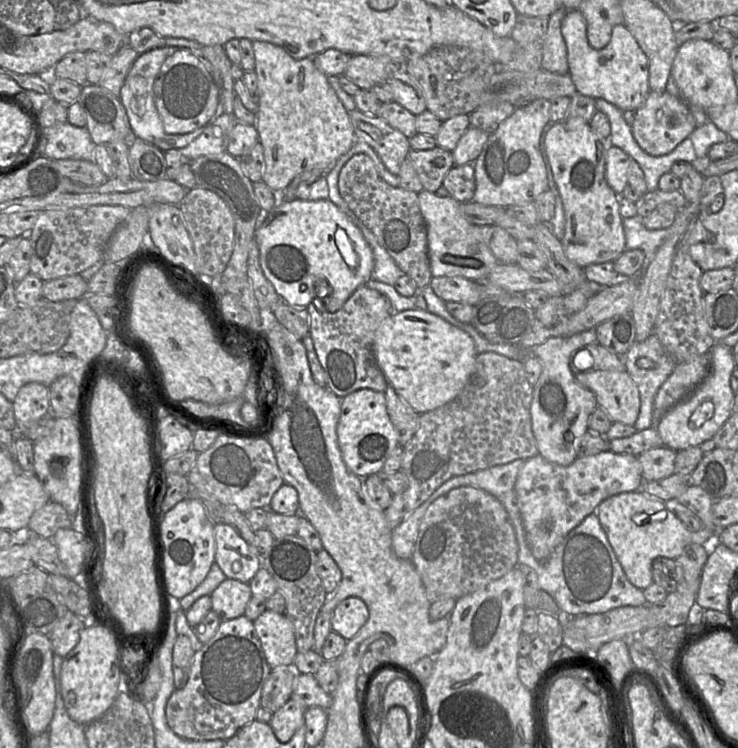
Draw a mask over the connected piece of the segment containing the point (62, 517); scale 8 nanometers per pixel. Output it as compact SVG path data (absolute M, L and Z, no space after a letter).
M49 500L32 515L28 528L43 538L52 539L57 530L71 528L72 519L61 504Z

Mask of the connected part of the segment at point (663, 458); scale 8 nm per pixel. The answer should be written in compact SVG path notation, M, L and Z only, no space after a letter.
M663 445L639 455L637 458L641 465L643 481L663 479L675 473L676 456L676 450Z

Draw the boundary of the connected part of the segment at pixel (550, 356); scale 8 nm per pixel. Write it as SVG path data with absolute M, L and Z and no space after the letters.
M595 328L568 337L553 337L532 348L532 354L540 359L542 373L534 385L530 406L532 431L537 442L538 454L558 465L569 465L577 458L577 448L588 431L588 420L598 406L592 391L579 384L570 366L574 351L596 344Z

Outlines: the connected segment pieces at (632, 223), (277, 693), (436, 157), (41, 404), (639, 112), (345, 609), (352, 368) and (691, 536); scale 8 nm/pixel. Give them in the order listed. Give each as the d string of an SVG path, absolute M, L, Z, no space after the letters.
M626 217L622 221L626 249L640 249L646 254L643 269L655 258L657 249L669 236L669 228L649 230L641 223L640 217Z
M293 664L272 668L262 689L261 707L273 713L279 710L292 697L294 678L300 674Z
M439 146L429 150L410 150L407 156L411 160L414 169L419 177L424 190L429 192L437 192L442 187L445 175L454 166L452 152L447 151Z
M30 382L20 388L12 402L17 429L20 424L30 424L50 416L50 394L47 386Z
M650 91L645 102L631 114L630 125L638 145L652 156L670 153L696 128L695 119L685 102L667 91Z
M348 597L341 601L333 611L332 631L348 641L357 635L368 617L368 608L363 600L357 597Z
M365 284L359 286L336 312L327 311L318 296L306 310L309 335L325 373L326 387L340 398L364 388L385 393L388 382L374 355L374 338L379 326L394 312L389 299Z
M637 490L633 492L624 492L611 496L602 501L595 510L599 522L607 535L607 539L620 562L623 571L628 580L637 588L644 590L649 587L653 581L652 562L658 557L676 559L686 547L691 543L701 544L711 536L718 533L718 530L702 528L700 531L688 530L676 516L672 509L673 503L665 503L644 492Z

